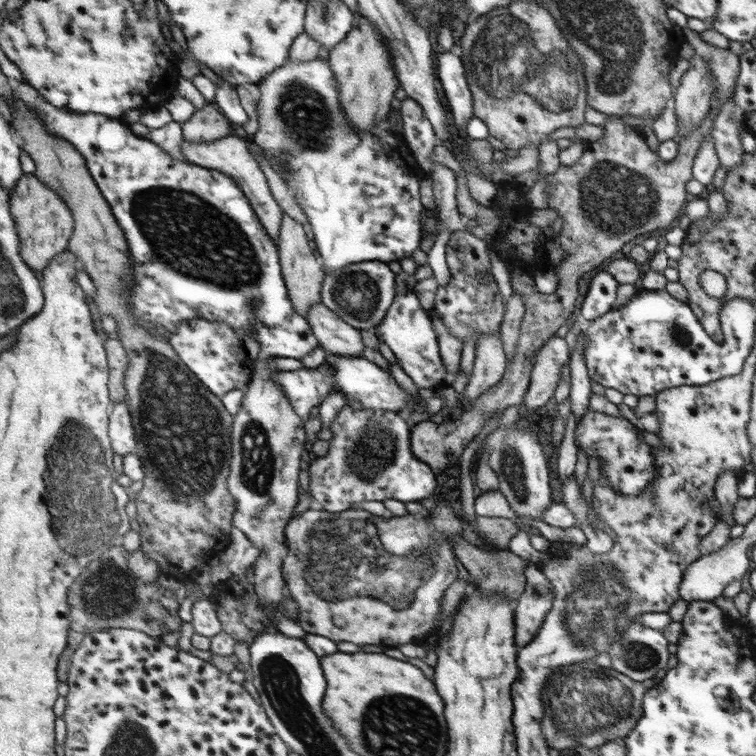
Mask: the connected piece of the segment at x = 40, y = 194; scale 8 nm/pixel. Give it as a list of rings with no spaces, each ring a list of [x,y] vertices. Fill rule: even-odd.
[[[36,173],[25,174],[16,190],[13,192],[13,213],[18,221],[18,230],[22,236],[22,250],[25,255],[26,262],[30,263],[34,271],[38,273],[38,277],[44,278],[46,269],[50,268],[58,255],[67,251],[72,245],[75,231],[74,211],[70,207],[69,202],[54,187],[48,185],[40,179]]]

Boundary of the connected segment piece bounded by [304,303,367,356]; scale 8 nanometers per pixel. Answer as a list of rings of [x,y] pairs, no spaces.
[[[323,303],[312,304],[304,317],[313,328],[324,351],[342,356],[366,355],[360,329],[344,322]]]

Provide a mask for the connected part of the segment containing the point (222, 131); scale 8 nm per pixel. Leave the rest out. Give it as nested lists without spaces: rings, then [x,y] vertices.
[[[208,103],[204,108],[194,111],[181,125],[183,140],[192,143],[216,141],[230,132],[230,122],[218,112],[218,108],[214,108],[214,103]]]

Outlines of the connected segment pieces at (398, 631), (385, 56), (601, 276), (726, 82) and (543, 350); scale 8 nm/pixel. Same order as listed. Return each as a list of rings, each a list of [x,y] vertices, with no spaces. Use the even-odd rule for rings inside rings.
[[[443,495],[439,497],[440,502],[437,502],[432,514],[424,512],[415,516],[408,514],[402,518],[392,516],[384,519],[364,510],[330,513],[309,509],[286,526],[290,551],[285,559],[283,574],[290,596],[300,607],[296,622],[300,623],[308,635],[316,632],[336,642],[344,640],[354,644],[423,644],[426,634],[440,624],[440,621],[434,622],[434,618],[438,618],[442,612],[442,602],[436,600],[444,598],[444,590],[459,574],[450,541],[460,538],[462,522],[453,513],[455,509],[450,506],[452,503],[446,501]]]
[[[362,19],[352,27],[349,35],[338,44],[328,58],[330,67],[336,72],[339,95],[346,118],[360,131],[370,131],[381,124],[390,111],[394,92],[400,86],[393,56],[385,42],[385,36],[369,19]]]
[[[600,271],[592,278],[580,308],[580,317],[584,323],[609,313],[616,302],[618,285],[616,276],[609,271]]]
[[[685,28],[686,43],[693,46],[696,56],[700,56],[706,63],[709,63],[711,73],[718,81],[719,100],[721,106],[726,100],[732,98],[735,82],[739,74],[739,56],[729,50],[715,48],[706,44],[698,32]]]
[[[557,334],[550,337],[536,351],[530,386],[523,400],[523,404],[531,414],[555,396],[558,382],[560,382],[560,372],[569,360],[568,344]]]

